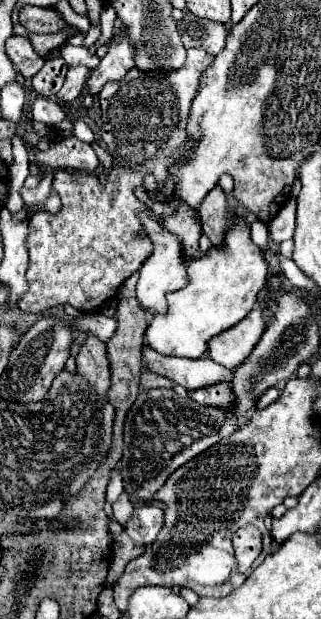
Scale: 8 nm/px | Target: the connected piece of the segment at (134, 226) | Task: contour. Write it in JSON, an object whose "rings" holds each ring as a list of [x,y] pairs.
{"rings":[[[188,49],[186,65],[180,69],[152,73],[132,67],[122,81],[110,81],[102,87],[102,141],[112,153],[112,169],[106,183],[100,183],[94,173],[56,171],[54,189],[62,199],[62,209],[58,213],[40,209],[28,223],[30,264],[26,278],[30,289],[18,302],[22,311],[44,313],[56,305],[72,305],[78,311],[96,313],[142,267],[152,253],[152,241],[138,213],[148,213],[156,223],[162,221],[136,197],[136,187],[144,187],[144,177],[154,175],[158,189],[146,191],[152,201],[164,201],[174,193],[170,167],[194,147],[186,129],[190,105],[198,95],[202,73],[212,63],[214,55],[204,49]]]}

